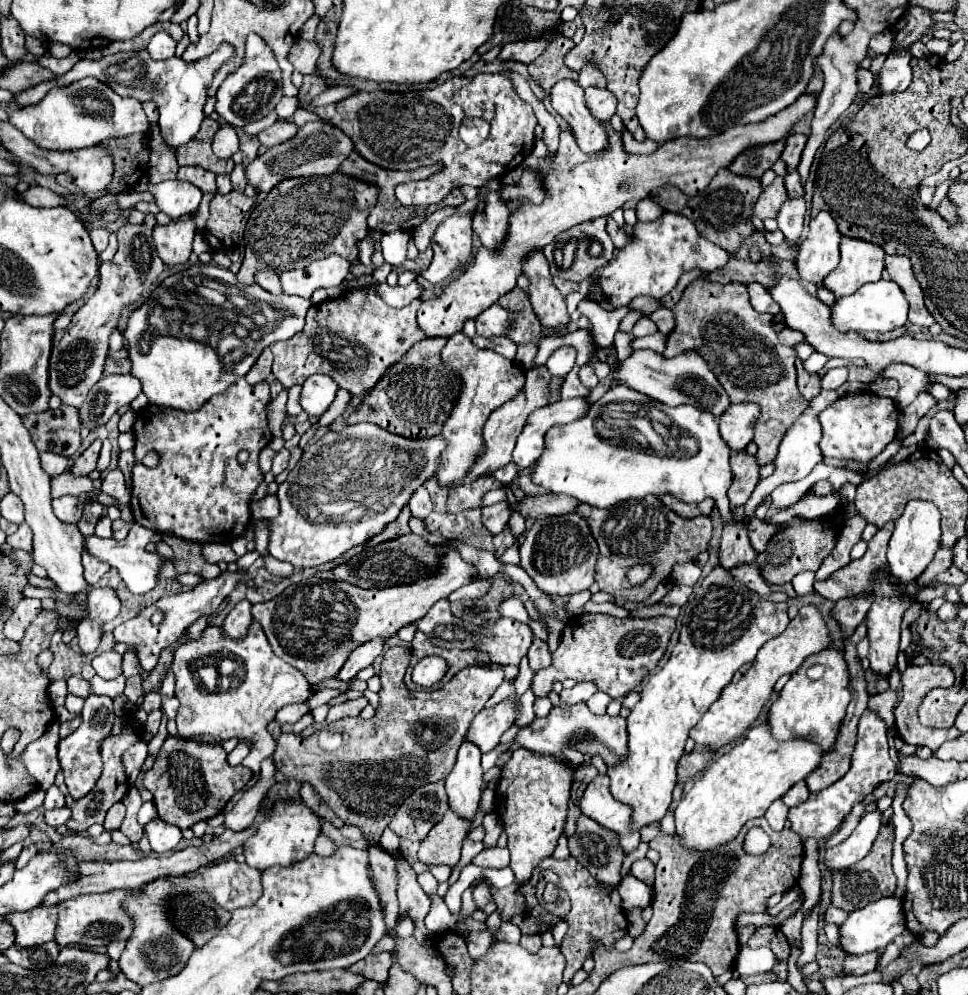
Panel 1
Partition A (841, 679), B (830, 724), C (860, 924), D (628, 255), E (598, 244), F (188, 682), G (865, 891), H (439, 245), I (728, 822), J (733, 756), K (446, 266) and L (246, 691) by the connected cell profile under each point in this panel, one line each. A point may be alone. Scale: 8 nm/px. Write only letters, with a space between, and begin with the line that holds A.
A B
C
D
E
F L
G
H K
I J

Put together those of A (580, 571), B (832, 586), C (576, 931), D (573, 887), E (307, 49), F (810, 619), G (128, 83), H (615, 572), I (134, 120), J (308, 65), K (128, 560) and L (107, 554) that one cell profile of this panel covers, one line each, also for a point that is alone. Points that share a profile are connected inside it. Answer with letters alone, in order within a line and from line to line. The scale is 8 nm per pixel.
A
B
C D
E J
F
G
H
I
K L

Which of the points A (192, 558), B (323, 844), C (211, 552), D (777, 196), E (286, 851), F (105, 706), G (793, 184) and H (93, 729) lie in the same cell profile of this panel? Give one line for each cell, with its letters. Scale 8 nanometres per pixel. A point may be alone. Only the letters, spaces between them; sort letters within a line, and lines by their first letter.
A
B
C
D
E
F H
G

